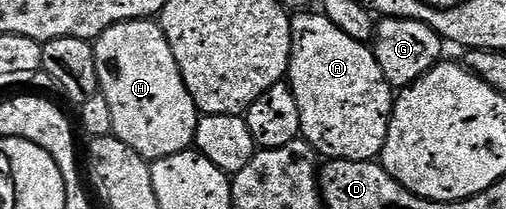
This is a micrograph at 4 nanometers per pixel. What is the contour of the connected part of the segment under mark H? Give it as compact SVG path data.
M134 19L128 23L118 23L105 29L105 33L101 33L99 38L94 40L93 46L99 90L105 101L109 101L109 110L113 116L111 134L125 141L129 149L133 149L148 161L164 159L173 153L188 150L195 142L195 130L201 112L181 77L181 69L173 57L173 49L169 49L169 41L158 22L151 19Z

